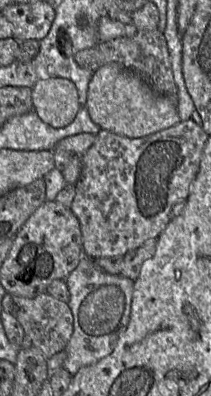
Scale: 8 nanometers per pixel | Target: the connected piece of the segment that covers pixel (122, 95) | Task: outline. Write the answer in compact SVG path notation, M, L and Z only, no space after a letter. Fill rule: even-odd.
M110 63L96 70L89 82L84 106L102 130L127 138L142 138L181 122L176 104L155 93L135 72Z

